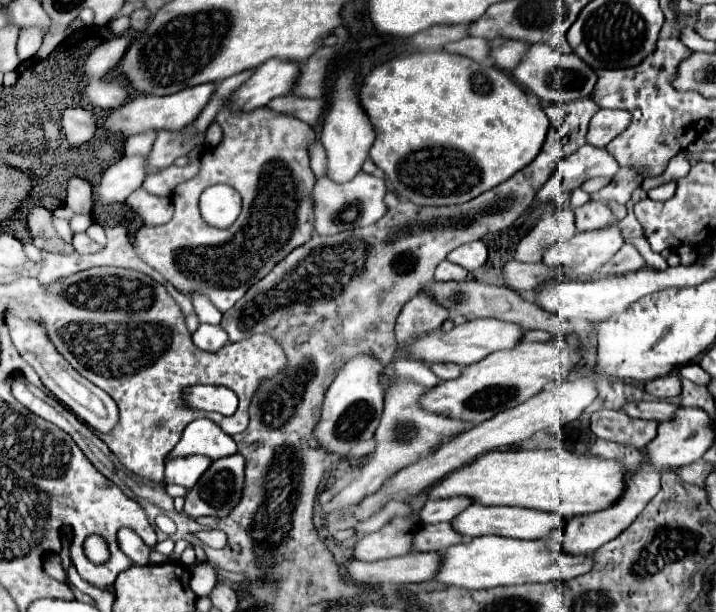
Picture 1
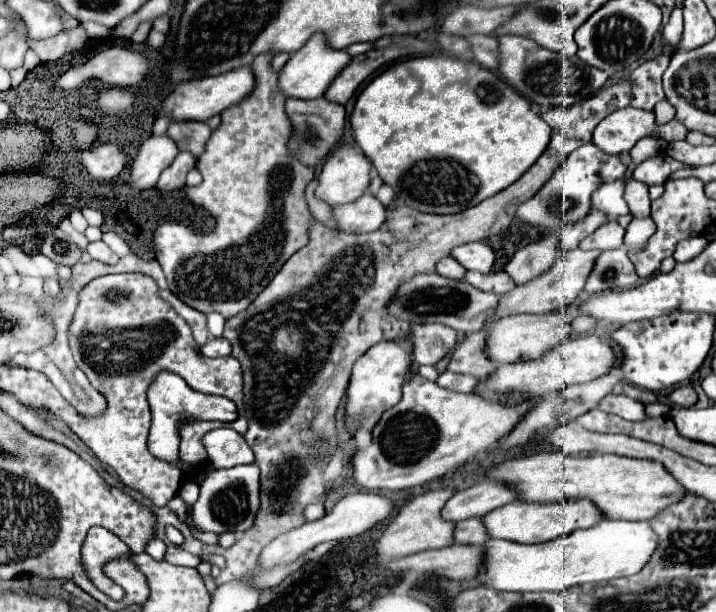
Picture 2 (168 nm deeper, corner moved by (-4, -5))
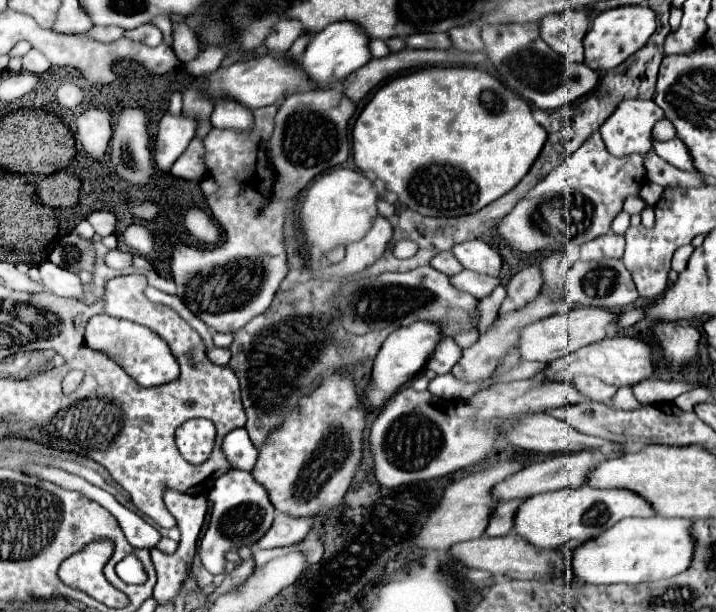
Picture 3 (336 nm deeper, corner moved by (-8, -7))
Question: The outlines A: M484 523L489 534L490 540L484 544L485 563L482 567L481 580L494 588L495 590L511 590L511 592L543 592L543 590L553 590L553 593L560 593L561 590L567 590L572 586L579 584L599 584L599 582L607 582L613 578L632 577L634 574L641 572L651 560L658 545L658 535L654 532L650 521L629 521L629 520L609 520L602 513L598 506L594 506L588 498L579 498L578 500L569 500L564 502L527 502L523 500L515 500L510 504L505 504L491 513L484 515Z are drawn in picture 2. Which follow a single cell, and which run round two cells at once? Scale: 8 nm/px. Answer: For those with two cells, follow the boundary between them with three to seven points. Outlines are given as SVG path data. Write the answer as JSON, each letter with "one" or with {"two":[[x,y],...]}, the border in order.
{"A":{"two":[[605,519],[542,542],[490,539]]}}

